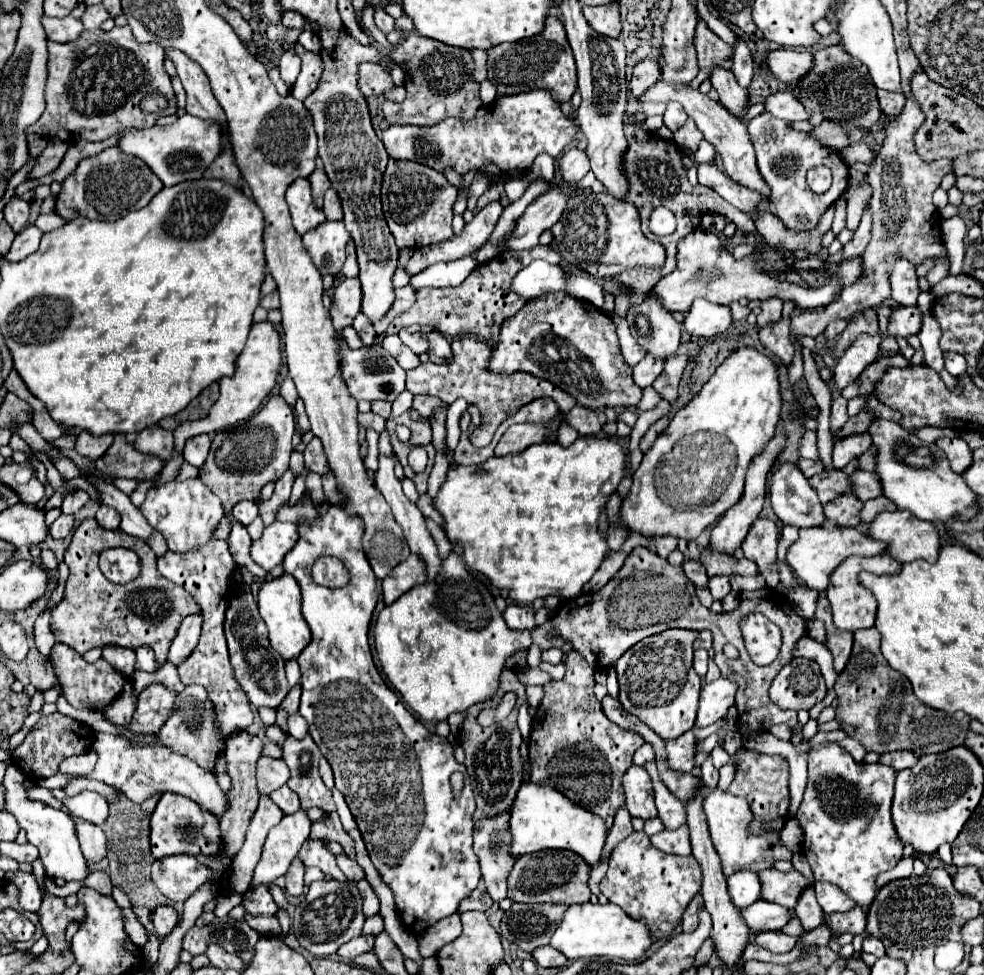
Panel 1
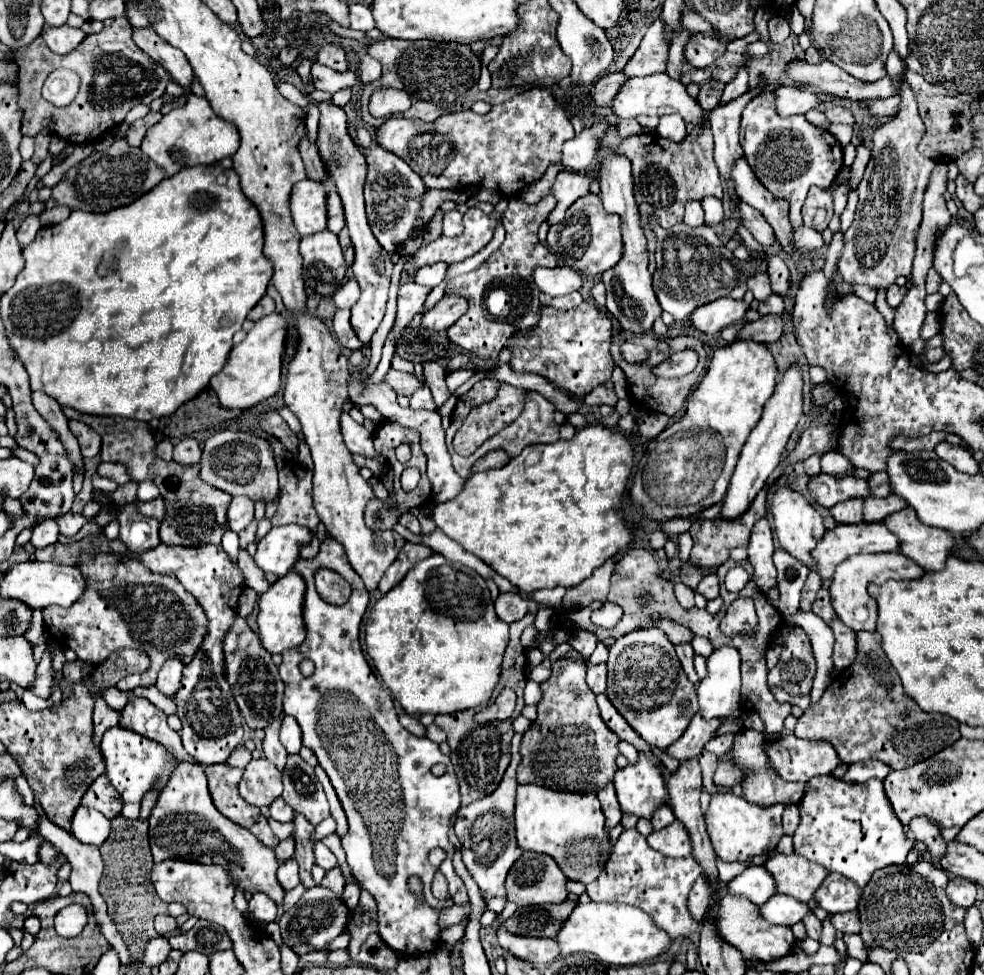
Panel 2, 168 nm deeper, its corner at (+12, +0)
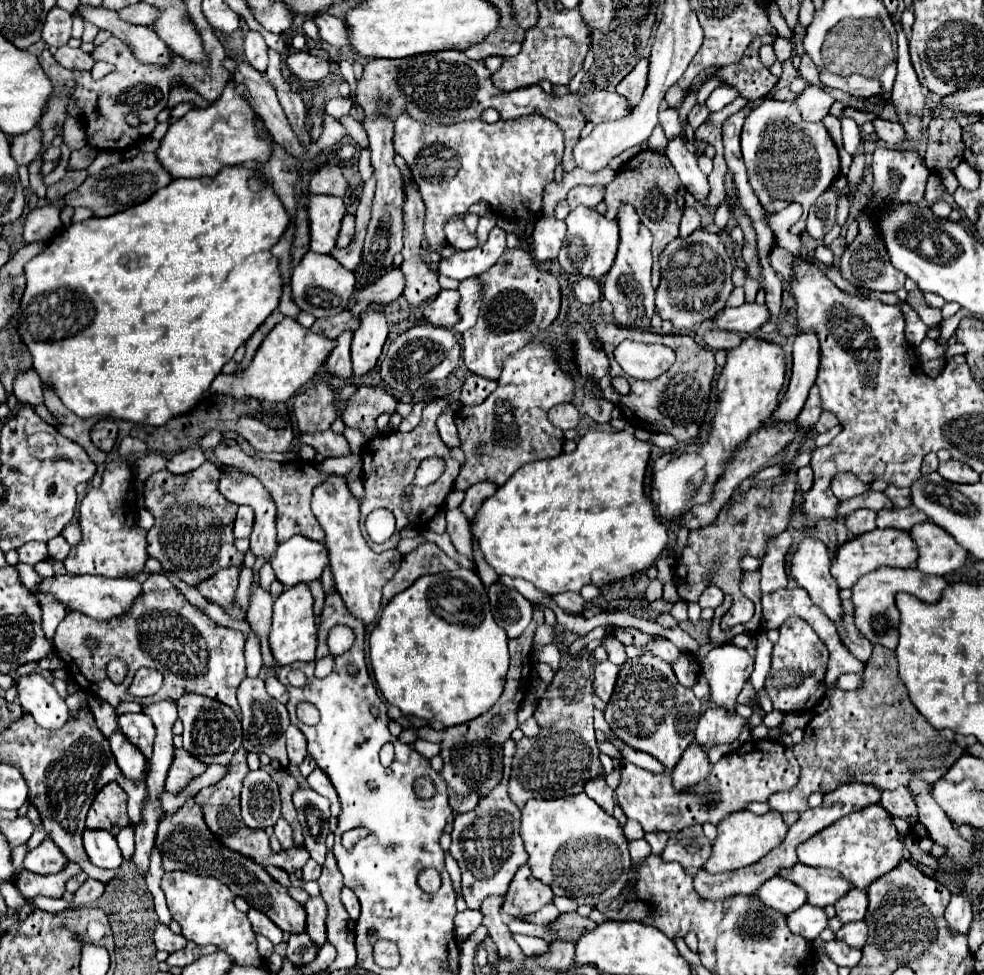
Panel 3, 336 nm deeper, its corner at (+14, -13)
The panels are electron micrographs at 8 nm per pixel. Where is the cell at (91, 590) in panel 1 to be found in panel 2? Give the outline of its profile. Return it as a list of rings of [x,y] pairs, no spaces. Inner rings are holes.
[[[84,551],[78,557],[78,569],[86,579],[84,595],[68,609],[58,605],[42,609],[46,631],[54,643],[64,649],[72,649],[82,661],[92,665],[102,663],[112,651],[122,647],[148,653],[148,669],[128,675],[122,683],[118,683],[122,691],[154,685],[156,673],[166,657],[178,655],[182,657],[182,663],[190,663],[194,649],[198,649],[202,637],[206,635],[206,617],[202,609],[198,609],[198,601],[182,589],[178,579],[150,573],[150,569],[142,567],[142,563],[114,553]]]

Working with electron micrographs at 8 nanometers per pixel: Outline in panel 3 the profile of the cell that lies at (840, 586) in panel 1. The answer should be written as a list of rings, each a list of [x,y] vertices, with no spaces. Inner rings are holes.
[[[880,568],[864,578],[852,588],[852,600],[856,606],[856,626],[858,630],[872,642],[882,644],[890,650],[896,650],[898,646],[898,626],[900,626],[900,612],[896,608],[896,594],[898,592],[910,592],[918,598],[924,598],[926,602],[938,602],[942,598],[942,592],[948,588],[948,582],[944,584],[942,576],[932,576],[928,580],[928,574],[922,574],[916,568],[900,570],[900,568]]]

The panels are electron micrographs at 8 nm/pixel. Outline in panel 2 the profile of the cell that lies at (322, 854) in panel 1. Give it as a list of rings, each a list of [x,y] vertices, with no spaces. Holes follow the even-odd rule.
[[[334,867],[332,871],[328,871],[328,873],[326,873],[326,877],[324,877],[322,885],[324,885],[324,887],[328,887],[328,889],[332,889],[334,893],[338,893],[338,897],[342,897],[340,893],[342,893],[342,889],[344,889],[346,881],[344,881],[344,877],[342,877],[340,869],[338,869],[338,867]]]

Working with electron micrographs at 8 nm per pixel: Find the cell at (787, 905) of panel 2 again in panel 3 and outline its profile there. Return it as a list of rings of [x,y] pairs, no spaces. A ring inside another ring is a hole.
[[[804,904],[800,910],[788,914],[788,926],[794,934],[804,936],[806,940],[814,940],[828,926],[828,916],[824,908]]]

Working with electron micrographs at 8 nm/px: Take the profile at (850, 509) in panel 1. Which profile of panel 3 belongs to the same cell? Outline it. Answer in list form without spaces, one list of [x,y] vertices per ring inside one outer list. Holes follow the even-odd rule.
[[[856,510],[850,516],[846,516],[846,528],[852,534],[864,534],[876,528],[876,512],[872,510]]]

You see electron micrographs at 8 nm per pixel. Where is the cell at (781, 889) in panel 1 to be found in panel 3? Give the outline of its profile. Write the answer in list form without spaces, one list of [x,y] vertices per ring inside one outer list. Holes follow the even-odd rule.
[[[796,864],[792,868],[786,868],[780,872],[780,876],[792,880],[798,886],[804,886],[808,892],[808,904],[814,906],[828,906],[840,900],[848,894],[848,890],[854,888],[854,884],[840,876],[836,870],[828,868],[810,868],[804,864]]]

